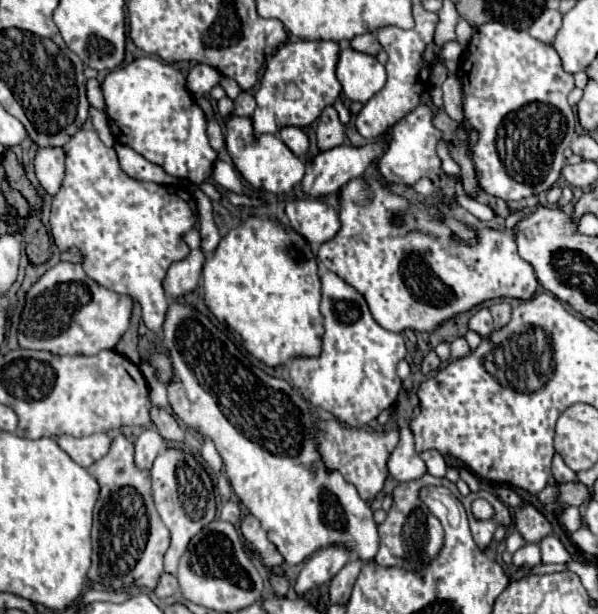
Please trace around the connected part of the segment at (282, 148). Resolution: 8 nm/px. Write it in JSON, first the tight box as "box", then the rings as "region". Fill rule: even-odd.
{"box":[217,97,305,195],"region":[[[229,97],[221,99],[217,103],[217,109],[225,123],[225,141],[229,157],[233,159],[235,167],[239,169],[245,181],[249,181],[255,189],[263,189],[275,195],[289,193],[297,183],[301,183],[305,175],[305,163],[297,155],[293,155],[293,151],[277,135],[255,135],[253,119],[239,117],[233,111],[233,101]]]}

